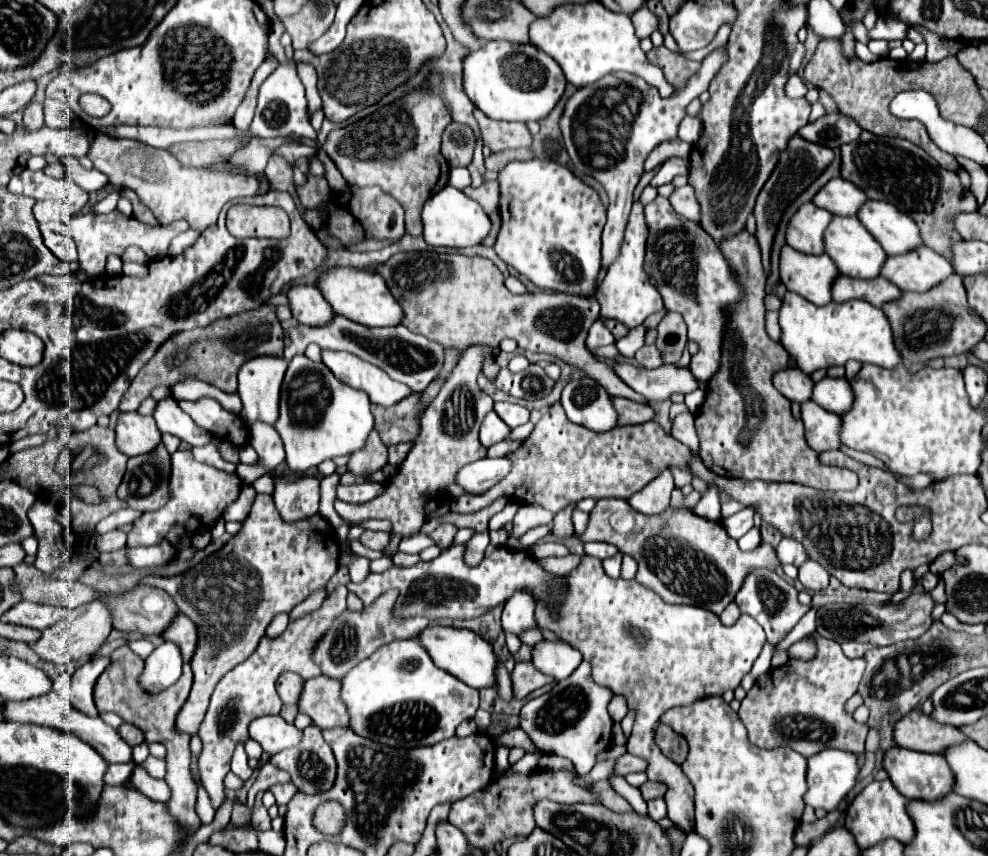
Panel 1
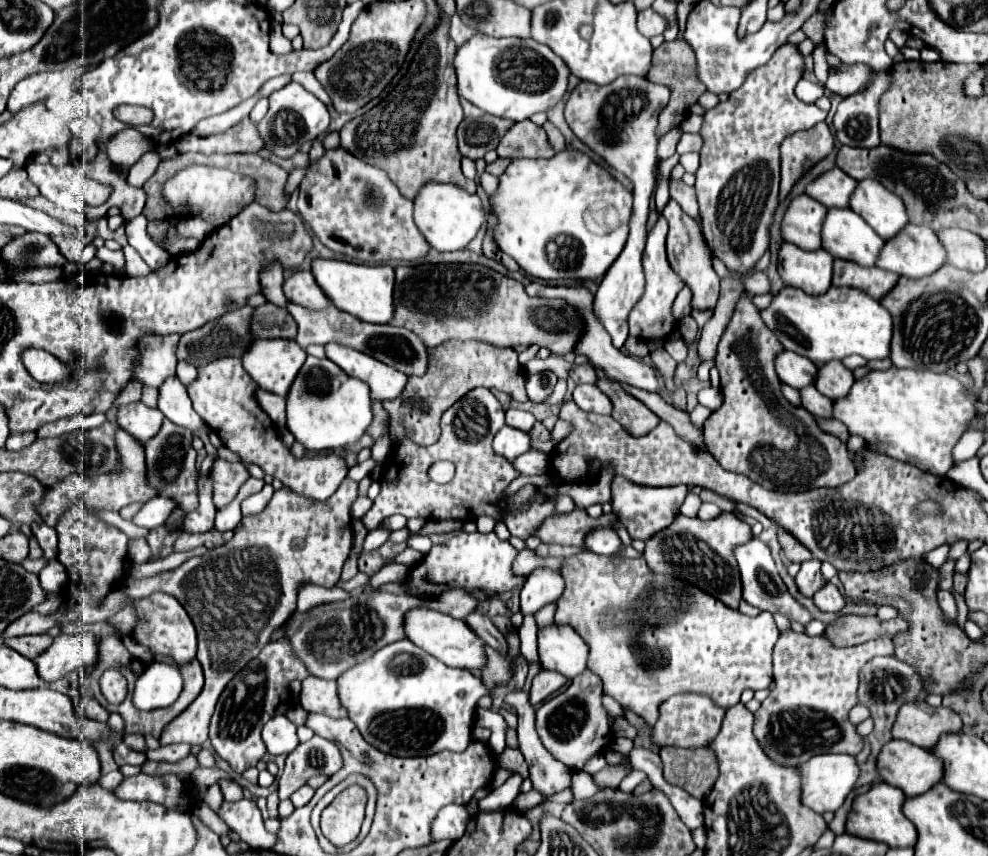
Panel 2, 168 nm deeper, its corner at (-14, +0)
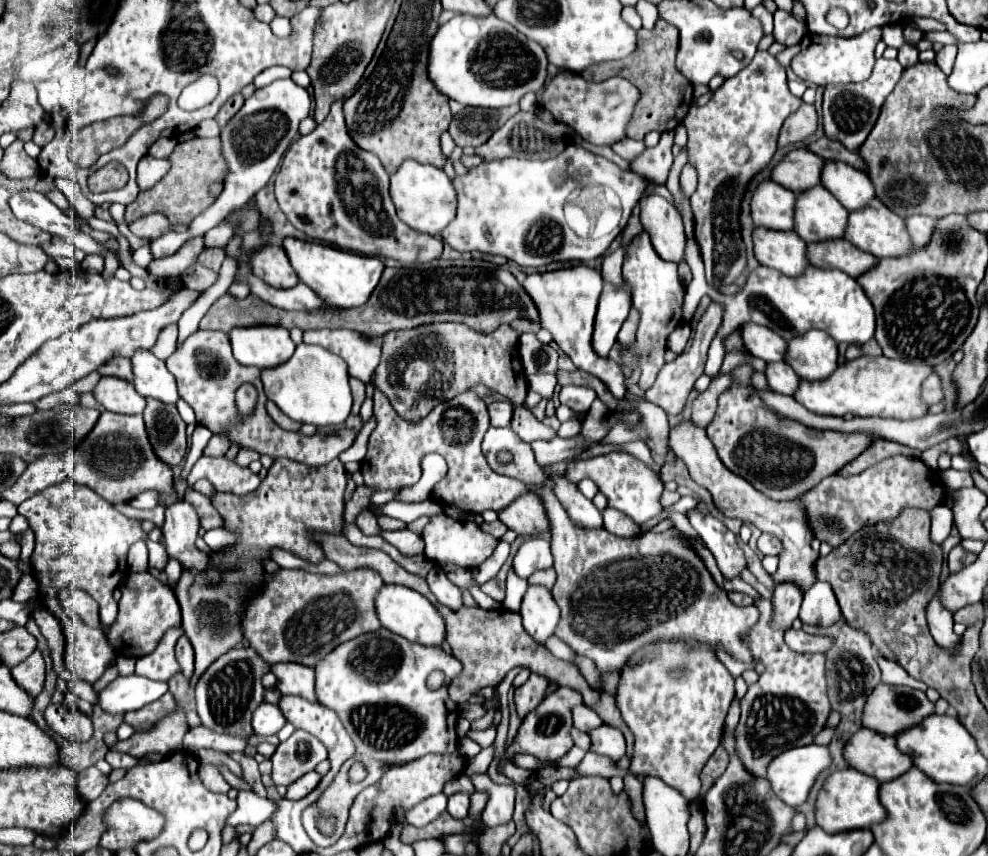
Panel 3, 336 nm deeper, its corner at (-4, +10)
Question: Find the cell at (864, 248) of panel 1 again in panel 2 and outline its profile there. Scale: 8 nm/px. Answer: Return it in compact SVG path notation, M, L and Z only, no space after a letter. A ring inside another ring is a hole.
M830 208L822 228L822 248L834 258L872 268L880 256L884 240L850 208Z

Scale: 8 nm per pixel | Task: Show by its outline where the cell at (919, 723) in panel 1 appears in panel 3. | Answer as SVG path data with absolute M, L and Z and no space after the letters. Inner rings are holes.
M878 684L866 698L866 704L864 704L864 710L862 710L862 726L870 728L878 734L896 736L900 730L918 724L924 716L928 716L932 712L934 712L934 704L926 698L924 692L908 688L908 686Z

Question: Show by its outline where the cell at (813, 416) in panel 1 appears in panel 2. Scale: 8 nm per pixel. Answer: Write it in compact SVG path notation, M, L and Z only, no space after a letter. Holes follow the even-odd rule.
M806 388L802 394L802 406L816 418L820 420L832 420L832 410L834 410L834 402L830 398L826 398L824 394L818 394L816 388Z

